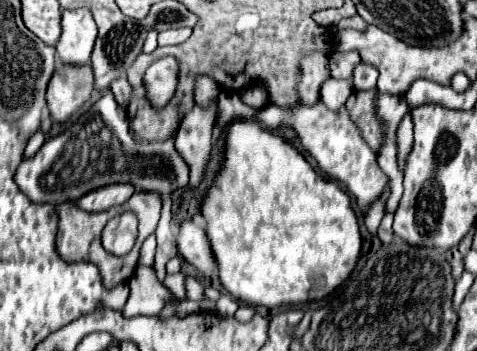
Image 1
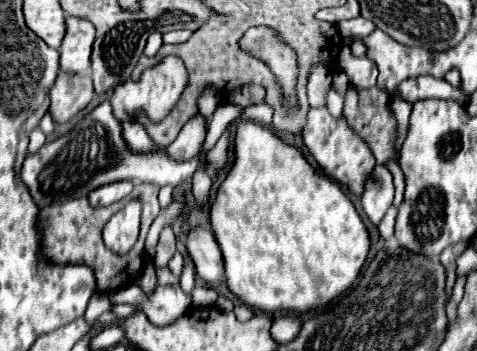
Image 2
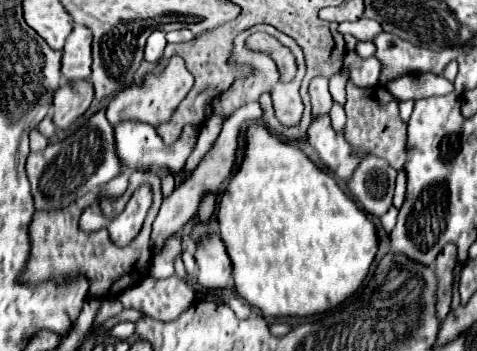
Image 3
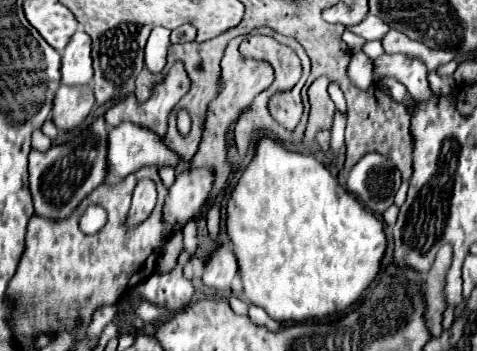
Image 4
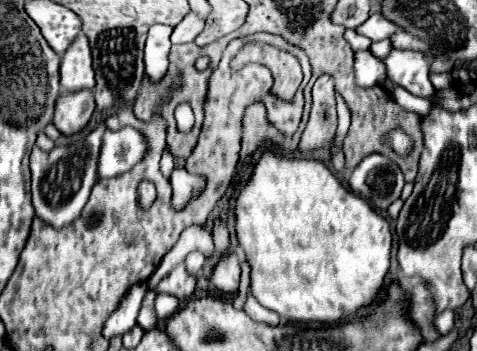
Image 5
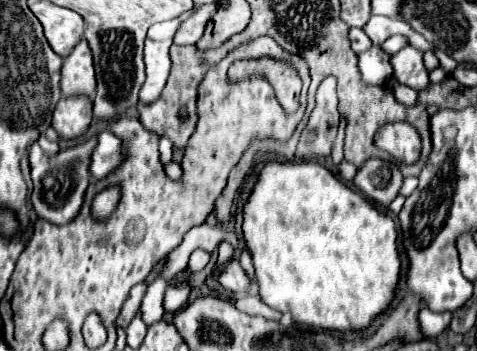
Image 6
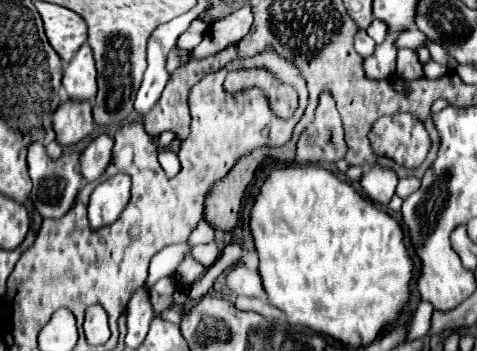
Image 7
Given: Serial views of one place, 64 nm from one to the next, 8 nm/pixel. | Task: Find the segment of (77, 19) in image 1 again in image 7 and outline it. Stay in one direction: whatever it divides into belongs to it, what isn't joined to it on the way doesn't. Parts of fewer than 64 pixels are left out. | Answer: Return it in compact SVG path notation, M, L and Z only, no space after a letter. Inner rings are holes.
M82 44L76 56L68 62L64 68L62 86L70 100L86 100L94 102L96 98L96 66L92 58L92 48L88 44Z

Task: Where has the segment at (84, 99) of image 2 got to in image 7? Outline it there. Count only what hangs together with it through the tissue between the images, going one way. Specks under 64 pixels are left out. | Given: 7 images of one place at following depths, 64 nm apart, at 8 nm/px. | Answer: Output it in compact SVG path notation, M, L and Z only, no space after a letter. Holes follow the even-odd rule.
M76 100L62 102L52 116L52 126L56 132L56 142L60 146L78 144L80 140L94 132L92 104Z

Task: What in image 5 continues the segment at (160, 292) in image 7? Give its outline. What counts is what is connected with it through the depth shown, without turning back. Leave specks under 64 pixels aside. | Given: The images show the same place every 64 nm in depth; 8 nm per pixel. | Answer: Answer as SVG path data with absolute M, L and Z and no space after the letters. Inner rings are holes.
M147 291L137 317L137 324L143 330L148 331L157 324L157 316L154 310L154 302L157 295L153 291Z

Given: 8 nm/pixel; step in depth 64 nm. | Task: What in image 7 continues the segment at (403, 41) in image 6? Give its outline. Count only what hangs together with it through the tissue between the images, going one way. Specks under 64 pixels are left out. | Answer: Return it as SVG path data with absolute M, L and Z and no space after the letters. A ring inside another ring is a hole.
M410 28L408 32L404 32L404 36L400 36L398 48L408 46L408 48L412 48L412 50L418 50L420 46L424 46L424 44L428 44L428 42L432 42L432 40L430 40L424 32L420 32L418 28Z

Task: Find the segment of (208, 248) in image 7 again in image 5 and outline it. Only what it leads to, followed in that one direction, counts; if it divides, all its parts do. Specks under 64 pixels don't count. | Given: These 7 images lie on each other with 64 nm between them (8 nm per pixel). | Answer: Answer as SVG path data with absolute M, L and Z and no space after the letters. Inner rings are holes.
M197 251L191 252L185 260L186 270L191 275L196 275L204 265L206 257Z

